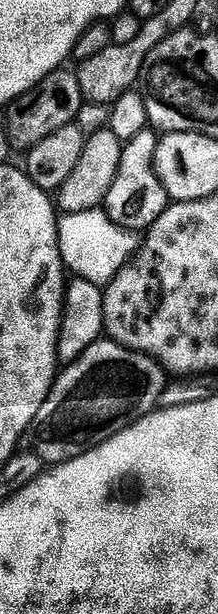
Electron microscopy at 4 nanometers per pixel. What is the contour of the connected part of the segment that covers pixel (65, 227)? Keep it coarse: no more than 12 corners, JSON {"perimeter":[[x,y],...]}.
{"perimeter":[[102,209],[62,215],[65,270],[109,283],[136,251]]}

